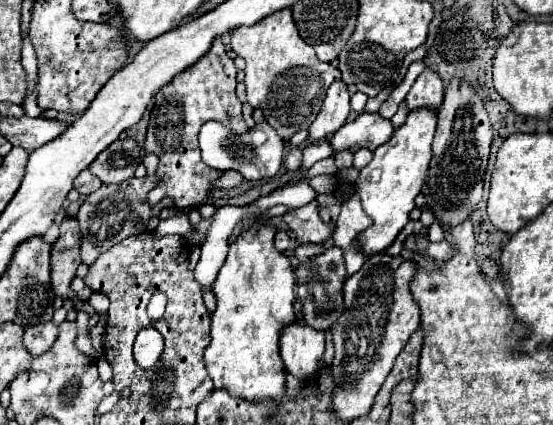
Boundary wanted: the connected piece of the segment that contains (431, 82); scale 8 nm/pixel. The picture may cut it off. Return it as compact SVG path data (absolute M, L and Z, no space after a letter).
M425 68L413 88L409 90L405 102L409 106L409 110L415 110L415 108L439 108L441 102L443 102L443 92L445 92L445 86L441 82L441 76L435 72L435 70L429 70Z

